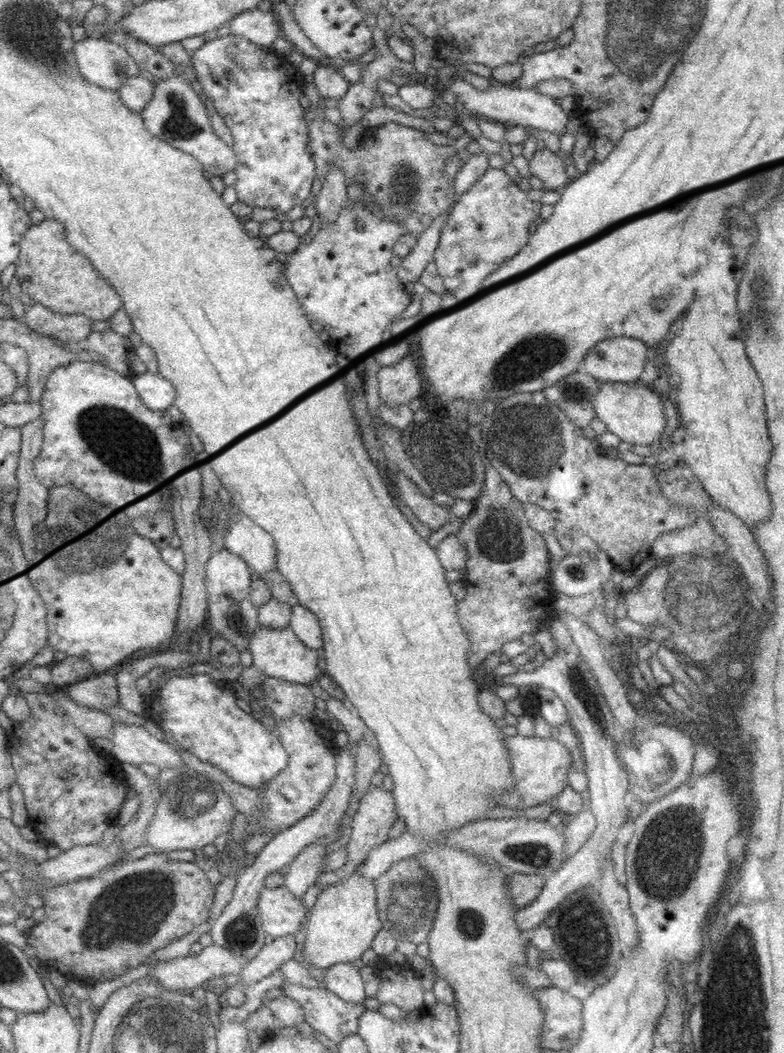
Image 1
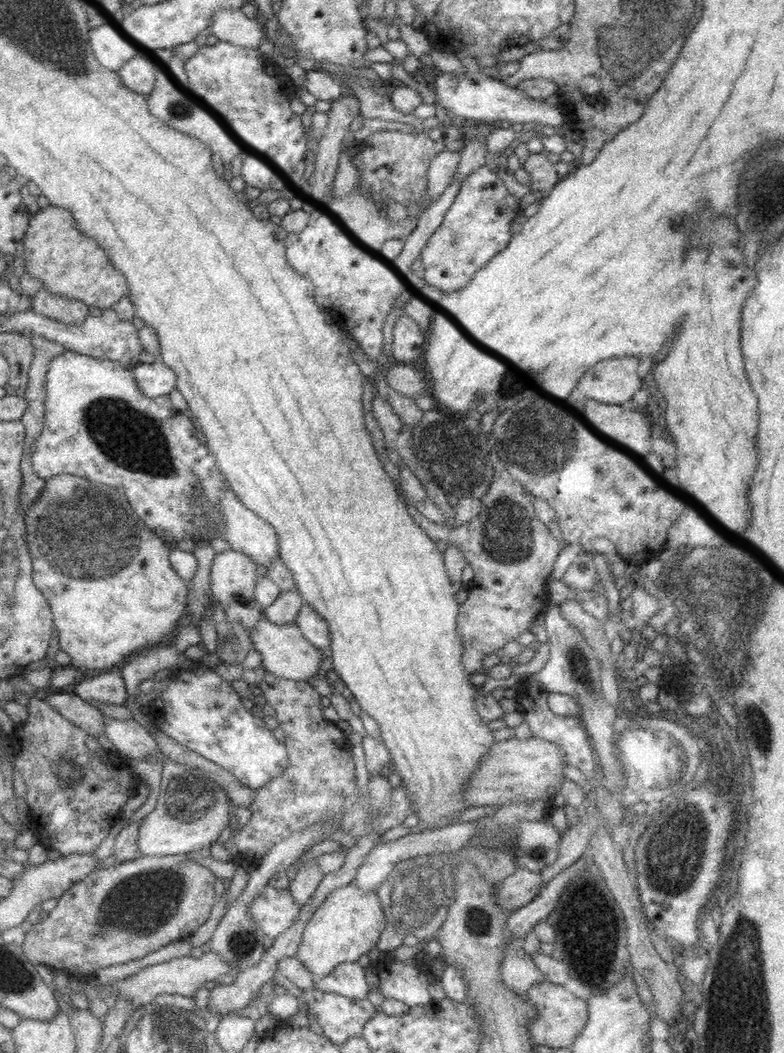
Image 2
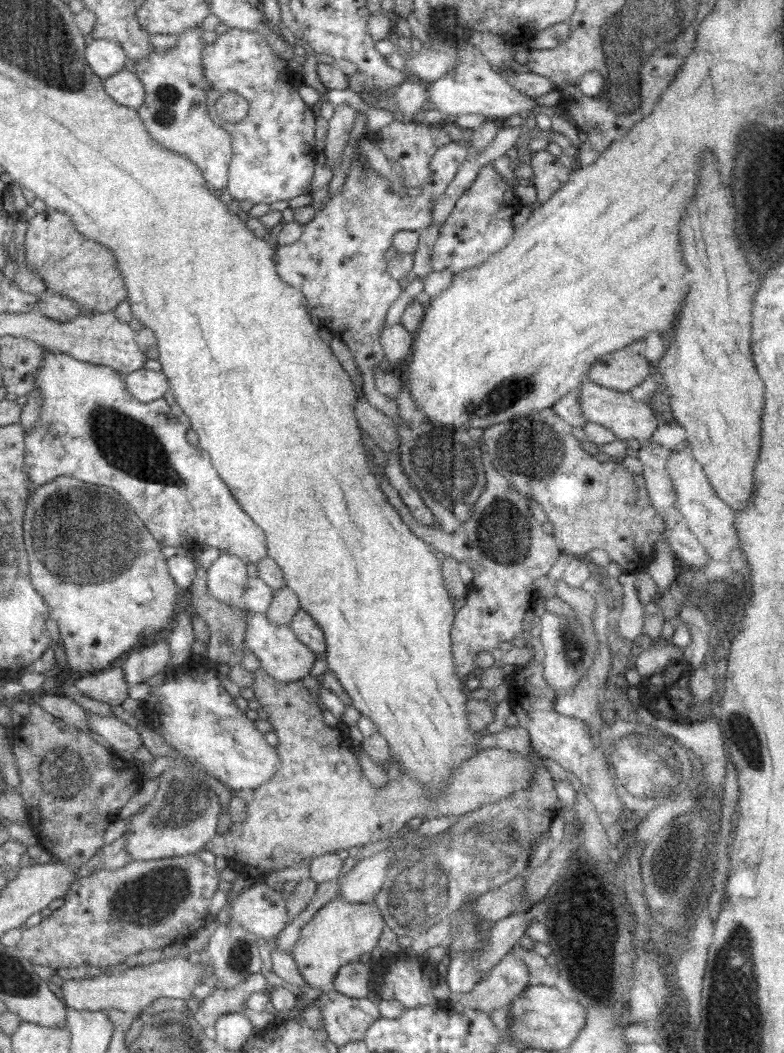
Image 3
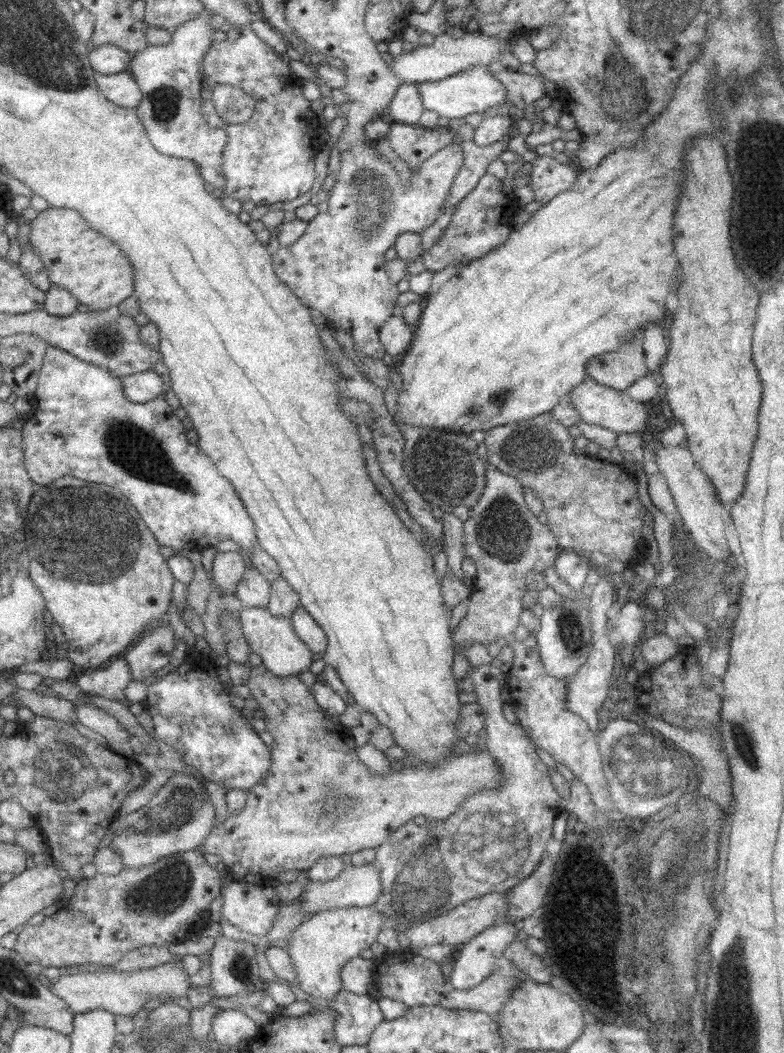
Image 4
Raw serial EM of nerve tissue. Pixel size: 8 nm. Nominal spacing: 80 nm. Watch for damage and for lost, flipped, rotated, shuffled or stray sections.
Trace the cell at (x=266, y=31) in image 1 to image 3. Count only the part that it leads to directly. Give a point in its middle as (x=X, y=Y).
(x=234, y=11)

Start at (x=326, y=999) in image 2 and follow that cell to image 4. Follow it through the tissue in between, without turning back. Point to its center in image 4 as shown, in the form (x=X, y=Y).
(x=357, y=1016)

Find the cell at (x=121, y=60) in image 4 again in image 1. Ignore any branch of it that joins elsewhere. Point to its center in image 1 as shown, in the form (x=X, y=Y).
(x=109, y=65)

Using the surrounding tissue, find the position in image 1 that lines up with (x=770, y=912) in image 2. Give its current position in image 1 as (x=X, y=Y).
(x=764, y=917)

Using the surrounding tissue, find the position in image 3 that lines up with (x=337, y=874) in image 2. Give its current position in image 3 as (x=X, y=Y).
(x=335, y=877)

